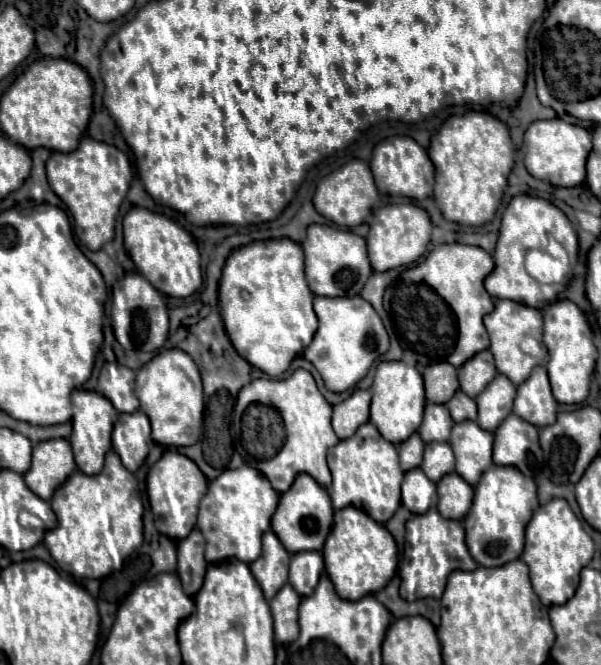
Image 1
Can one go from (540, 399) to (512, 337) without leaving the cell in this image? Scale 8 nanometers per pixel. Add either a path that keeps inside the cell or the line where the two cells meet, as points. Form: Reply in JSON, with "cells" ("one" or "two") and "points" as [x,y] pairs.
{"cells":"two","points":[[517,386],[524,384],[524,381],[528,380],[528,377],[531,375],[531,372],[533,371],[533,368],[535,368],[535,366],[544,365]]}

